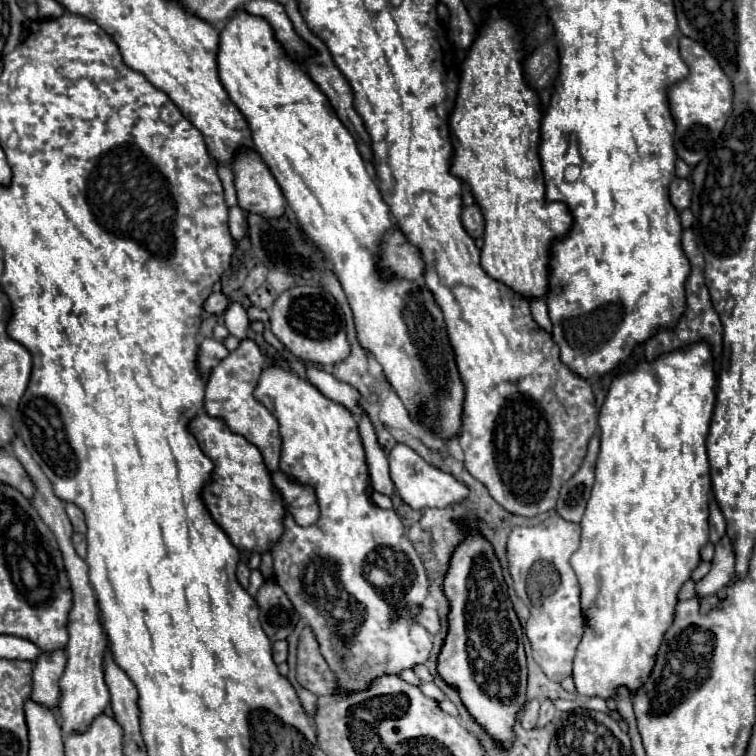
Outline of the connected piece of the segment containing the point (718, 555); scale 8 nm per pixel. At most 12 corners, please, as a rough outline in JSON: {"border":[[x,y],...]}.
{"border":[[728,536],[714,550],[712,568],[696,582],[696,594],[724,588],[734,574],[734,550]]}

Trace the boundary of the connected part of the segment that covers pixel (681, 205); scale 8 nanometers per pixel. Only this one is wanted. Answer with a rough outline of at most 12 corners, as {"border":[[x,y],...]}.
{"border":[[684,178],[670,184],[670,202],[682,212],[690,206],[692,186]]}

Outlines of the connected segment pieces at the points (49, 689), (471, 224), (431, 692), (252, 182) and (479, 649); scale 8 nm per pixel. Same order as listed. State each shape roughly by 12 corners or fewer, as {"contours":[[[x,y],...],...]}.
{"contours":[[[64,650],[42,652],[34,662],[32,698],[58,708]],[[478,204],[462,210],[462,224],[472,238],[482,238],[484,216]],[[422,684],[420,690],[436,702],[446,700],[436,684]],[[256,152],[232,164],[238,206],[280,218],[284,194]],[[480,532],[444,580],[438,672],[500,744],[526,704],[524,634]]]}

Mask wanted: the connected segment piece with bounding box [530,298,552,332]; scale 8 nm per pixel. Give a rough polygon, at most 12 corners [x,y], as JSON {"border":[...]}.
{"border":[[542,298],[532,300],[532,316],[546,330],[552,332],[548,306]]}

